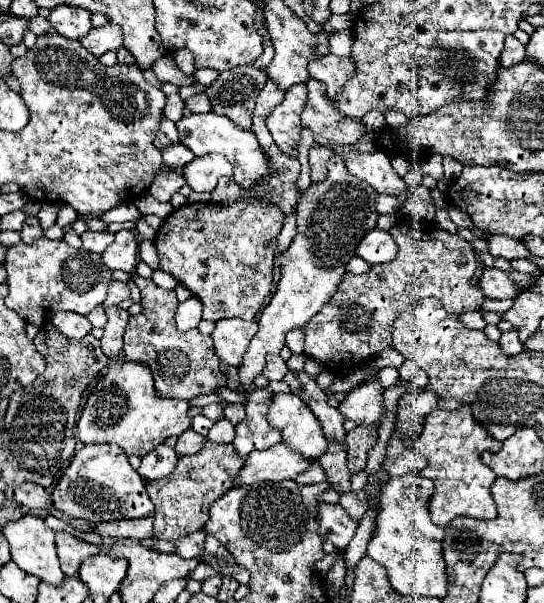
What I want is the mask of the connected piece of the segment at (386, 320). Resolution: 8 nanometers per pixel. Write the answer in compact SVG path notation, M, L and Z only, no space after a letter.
M398 222L392 230L392 236L396 236L398 254L388 264L376 264L370 268L368 274L346 274L342 278L342 284L338 286L334 298L322 306L322 310L304 326L306 328L306 342L304 342L304 354L316 358L326 370L330 370L334 376L344 376L348 370L358 368L374 360L382 350L392 348L392 324L396 328L396 322L401 314L422 300L424 296L436 296L442 306L450 314L464 314L464 312L480 312L486 296L482 294L482 288L478 284L472 284L474 272L480 268L476 252L472 244L458 234L450 234L448 230L438 228L434 222Z

